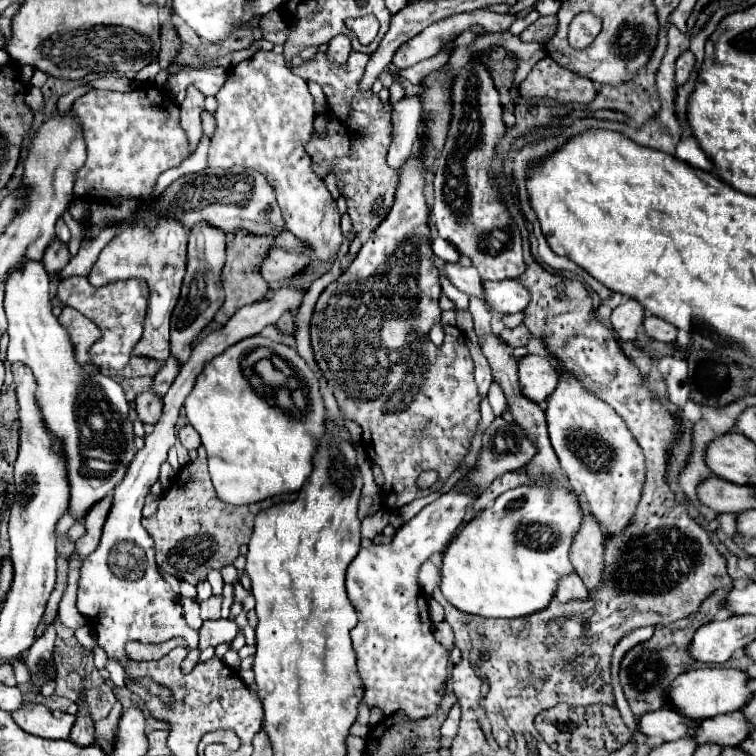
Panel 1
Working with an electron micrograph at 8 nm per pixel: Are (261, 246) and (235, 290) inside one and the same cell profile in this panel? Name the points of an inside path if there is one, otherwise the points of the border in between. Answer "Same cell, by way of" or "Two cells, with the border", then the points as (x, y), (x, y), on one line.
Same cell, by way of (238, 266)

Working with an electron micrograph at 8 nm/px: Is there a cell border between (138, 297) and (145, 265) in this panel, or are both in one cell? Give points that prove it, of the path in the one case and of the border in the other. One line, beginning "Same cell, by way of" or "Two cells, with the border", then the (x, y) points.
Two cells, with the border (100, 287), (106, 283), (131, 278), (144, 279), (144, 281), (148, 283), (150, 294), (147, 313), (145, 316), (143, 326), (142, 337)

